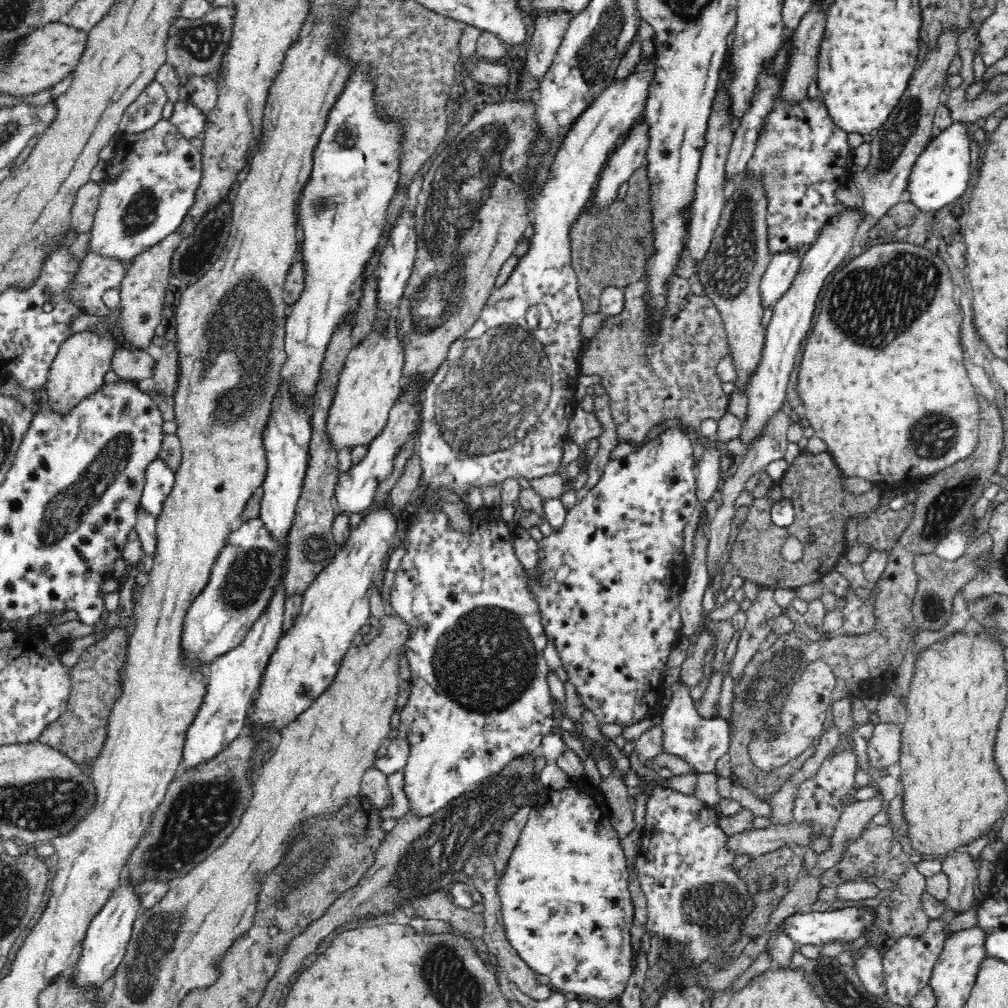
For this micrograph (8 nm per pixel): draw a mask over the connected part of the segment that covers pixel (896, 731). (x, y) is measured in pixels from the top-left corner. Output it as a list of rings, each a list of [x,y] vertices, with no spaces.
[[[878,722],[873,735],[867,740],[868,763],[871,767],[881,770],[896,764],[901,754],[901,732],[903,725],[897,722]]]

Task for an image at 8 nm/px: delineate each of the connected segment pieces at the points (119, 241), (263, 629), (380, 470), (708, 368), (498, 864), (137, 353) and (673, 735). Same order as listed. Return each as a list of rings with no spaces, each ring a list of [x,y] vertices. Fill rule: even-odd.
[[[160,119],[152,128],[122,136],[122,160],[105,164],[107,176],[102,183],[103,191],[99,209],[96,211],[88,249],[104,256],[130,260],[146,248],[158,244],[166,236],[176,232],[194,204],[197,188],[203,177],[201,149],[192,146],[188,138],[177,130],[170,120]]]
[[[280,584],[273,598],[269,600],[264,614],[249,628],[244,640],[236,645],[236,648],[216,656],[208,664],[210,680],[202,704],[187,730],[181,769],[210,760],[220,750],[224,750],[236,736],[244,734],[251,711],[250,706],[257,694],[264,668],[269,663],[269,658],[281,637],[284,606],[284,586]]]
[[[416,375],[408,379],[408,383],[403,386],[398,398],[396,398],[383,430],[370,442],[368,453],[358,464],[352,465],[346,472],[338,477],[335,488],[336,513],[343,512],[351,515],[362,513],[366,508],[373,505],[377,490],[383,480],[388,480],[393,473],[396,455],[408,444],[408,440],[419,432],[421,422],[421,412],[423,410],[422,394],[425,386],[430,382],[426,375]]]
[[[675,273],[668,274],[666,280],[664,280],[664,294],[665,304],[662,307],[654,305],[652,301],[650,284],[647,281],[647,277],[635,283],[629,284],[623,288],[626,298],[626,304],[624,304],[623,312],[615,316],[607,316],[604,320],[602,327],[598,330],[598,334],[589,340],[588,349],[582,351],[579,361],[579,375],[590,376],[596,374],[600,376],[602,385],[606,389],[608,396],[610,397],[610,412],[612,421],[614,421],[614,429],[616,430],[616,437],[619,443],[632,443],[637,447],[644,444],[648,444],[648,432],[652,428],[660,428],[660,424],[678,424],[678,429],[683,430],[687,437],[691,438],[692,442],[701,439],[700,424],[704,424],[704,420],[712,418],[712,420],[720,420],[728,412],[729,396],[724,393],[722,389],[722,382],[717,376],[716,367],[719,362],[728,356],[729,343],[727,335],[724,329],[723,320],[718,313],[718,310],[714,307],[712,301],[710,301],[705,295],[695,296],[690,289],[693,280],[682,278]]]
[[[531,805],[520,806],[519,810],[500,829],[502,840],[498,844],[498,854],[492,858],[499,877],[506,870],[509,858],[518,843],[520,833],[525,824],[528,823],[531,811]]]
[[[122,348],[113,354],[111,369],[121,379],[149,382],[153,379],[156,362],[144,350]]]
[[[676,684],[669,705],[662,711],[662,752],[679,756],[682,760],[690,762],[698,773],[710,774],[716,770],[716,762],[728,753],[730,746],[730,731],[728,723],[721,717],[712,719],[699,716],[690,697],[689,688]]]

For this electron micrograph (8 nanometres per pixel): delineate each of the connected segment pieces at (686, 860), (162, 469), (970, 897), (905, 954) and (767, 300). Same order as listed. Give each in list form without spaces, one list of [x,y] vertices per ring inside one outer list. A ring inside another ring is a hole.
[[[652,784],[652,788],[648,788],[648,790],[644,790],[644,792],[646,792],[646,796],[648,796],[648,800],[646,800],[646,825],[641,830],[641,842],[635,867],[638,870],[637,881],[640,882],[642,892],[644,892],[647,898],[648,932],[654,932],[654,935],[659,937],[659,942],[662,940],[678,940],[679,942],[683,942],[683,944],[687,944],[683,948],[683,954],[689,958],[693,958],[690,968],[696,968],[701,963],[709,961],[709,972],[716,972],[719,969],[722,969],[720,965],[723,962],[721,960],[723,953],[741,937],[740,924],[743,922],[745,916],[753,910],[753,895],[748,893],[748,890],[746,890],[746,883],[740,881],[738,873],[733,868],[736,855],[734,852],[729,852],[725,846],[727,834],[722,831],[720,826],[718,826],[718,823],[716,823],[718,816],[716,812],[710,810],[709,806],[704,802],[701,802],[701,800],[698,800],[696,796],[686,796],[686,794],[677,792],[672,788],[664,788],[664,786],[662,786],[662,788],[660,788],[660,786],[654,788],[654,784]]]
[[[158,454],[144,468],[144,486],[142,486],[141,505],[152,515],[158,517],[162,511],[162,502],[172,490],[175,474],[169,464]]]
[[[962,850],[952,851],[941,861],[942,872],[949,882],[946,900],[948,908],[956,915],[966,913],[974,907],[974,884],[977,870],[974,860]]]
[[[944,919],[929,920],[929,926],[924,934],[917,937],[904,935],[894,943],[894,946],[889,948],[889,951],[883,954],[883,978],[887,986],[887,998],[890,1002],[901,1007],[911,1006],[912,999],[930,980],[931,972],[942,952],[944,940],[952,933],[946,931],[947,926]]]
[[[784,248],[782,252],[772,254],[760,285],[764,308],[776,305],[792,284],[800,264],[801,257],[796,248]]]

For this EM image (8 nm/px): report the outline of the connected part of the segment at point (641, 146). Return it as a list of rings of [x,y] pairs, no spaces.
[[[644,117],[644,121],[636,124],[624,143],[611,154],[588,207],[594,204],[606,207],[616,198],[620,186],[627,182],[637,168],[647,162],[645,156],[649,144],[649,122]]]

